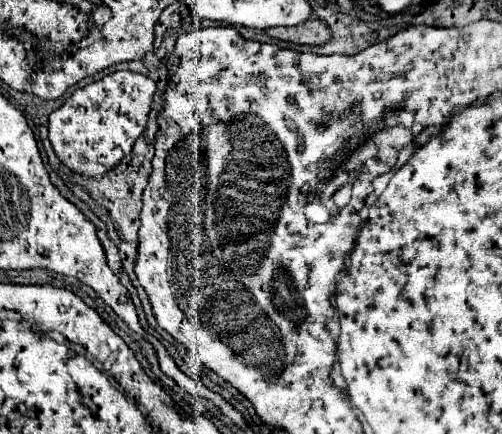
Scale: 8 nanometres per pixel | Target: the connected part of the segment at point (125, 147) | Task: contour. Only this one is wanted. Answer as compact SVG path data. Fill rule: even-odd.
M128 70L114 72L76 90L62 108L50 114L48 140L58 160L84 178L104 176L112 166L120 164L120 158L130 154L136 138L146 130L154 94L154 80Z

